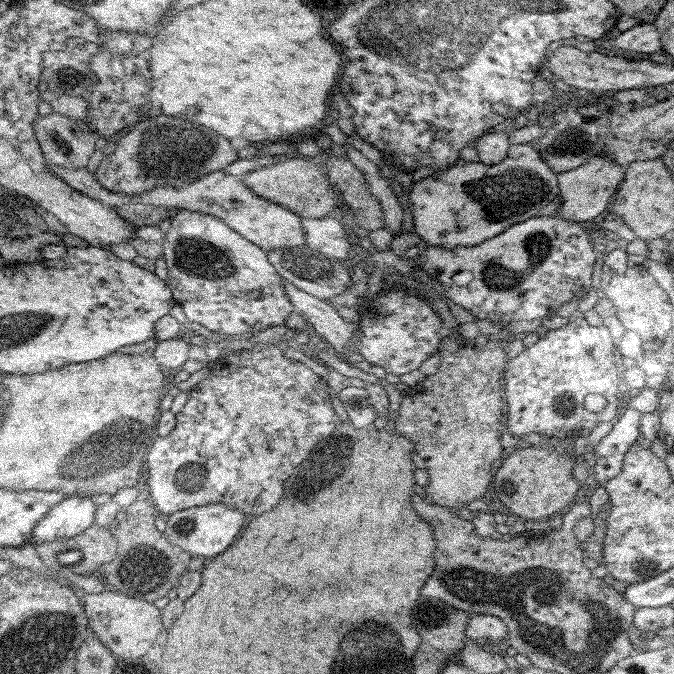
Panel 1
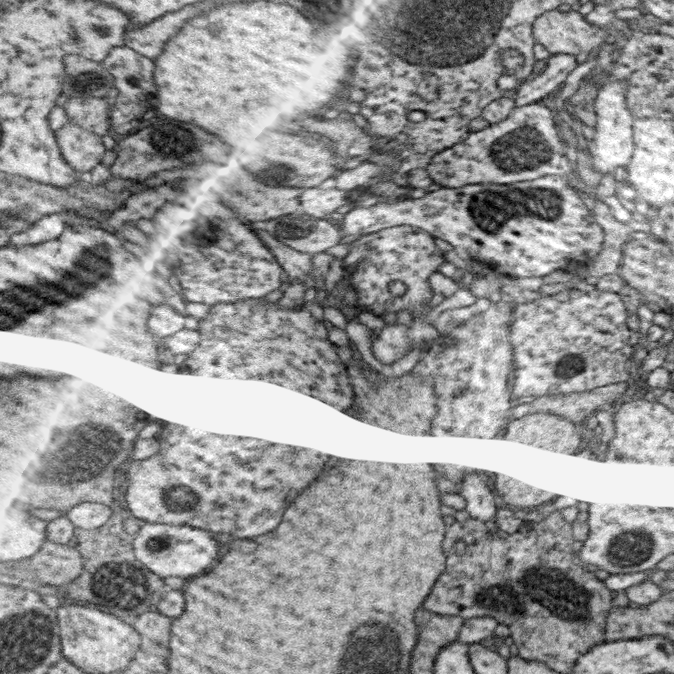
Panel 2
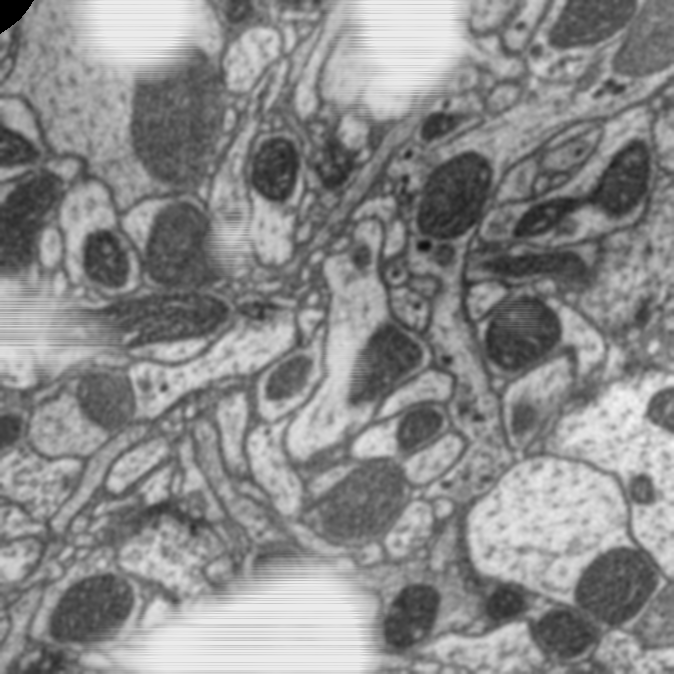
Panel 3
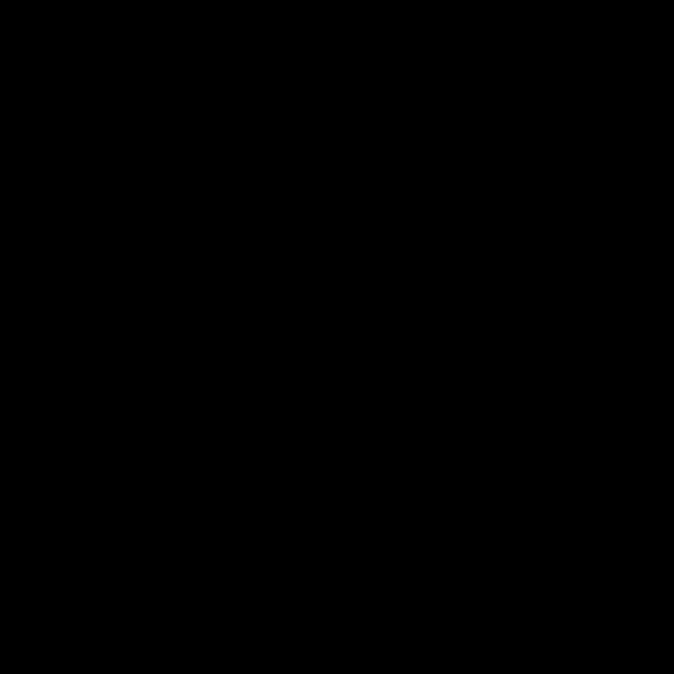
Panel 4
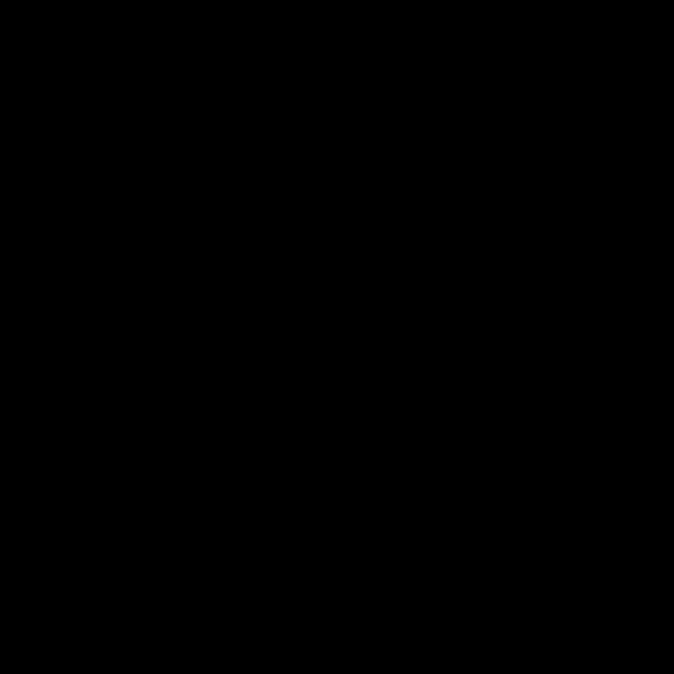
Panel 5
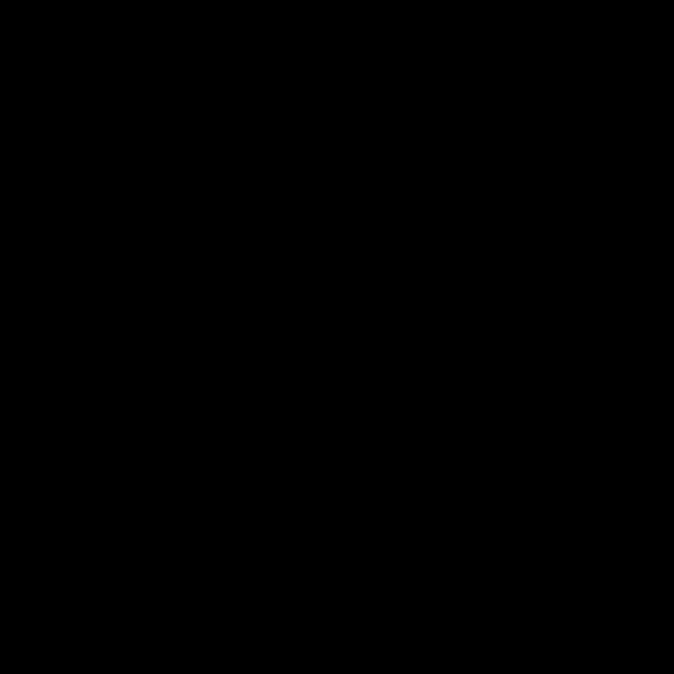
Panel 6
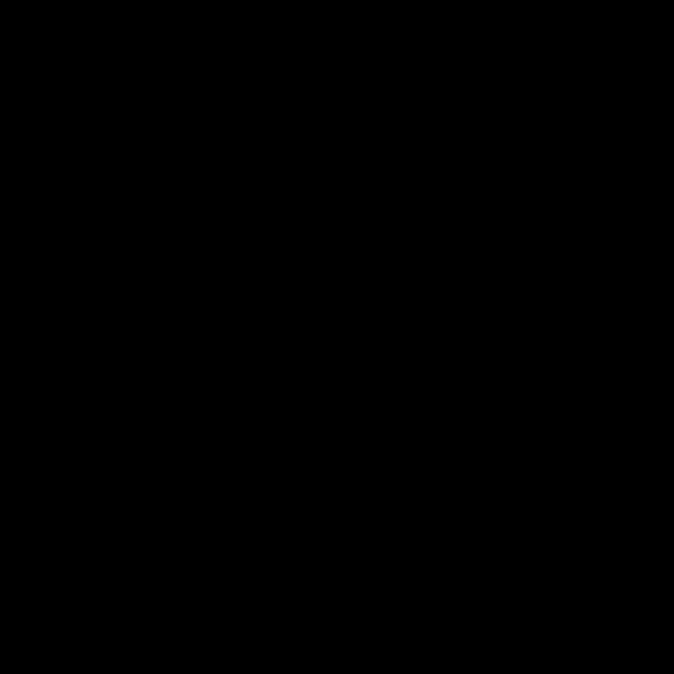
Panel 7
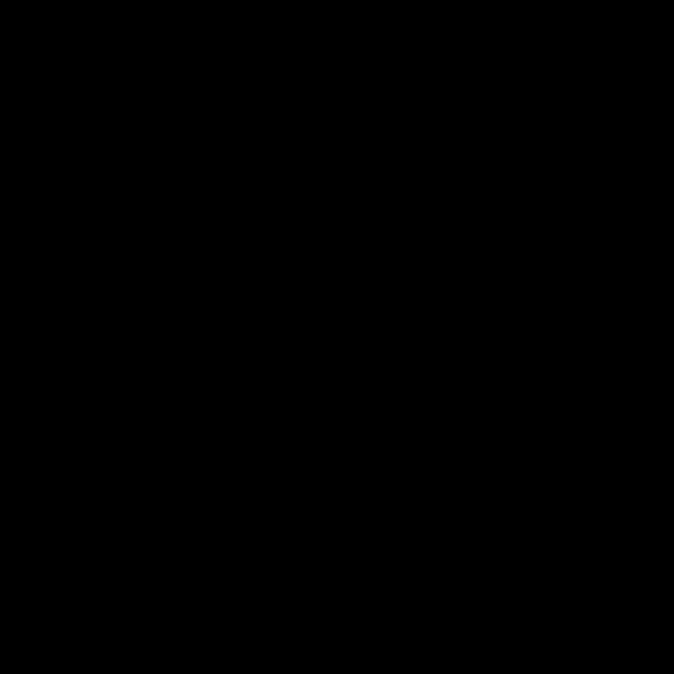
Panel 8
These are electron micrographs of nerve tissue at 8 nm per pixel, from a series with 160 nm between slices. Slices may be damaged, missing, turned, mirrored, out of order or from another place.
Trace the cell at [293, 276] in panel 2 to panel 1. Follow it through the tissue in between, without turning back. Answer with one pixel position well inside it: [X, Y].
[329, 324]

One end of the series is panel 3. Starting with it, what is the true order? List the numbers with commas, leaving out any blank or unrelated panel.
3, 1, 2

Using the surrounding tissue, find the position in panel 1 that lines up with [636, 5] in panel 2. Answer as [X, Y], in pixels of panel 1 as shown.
[642, 48]

